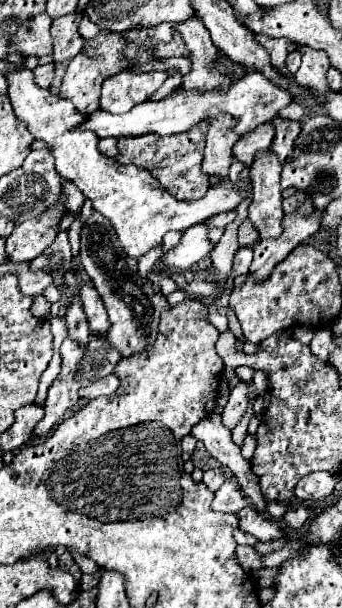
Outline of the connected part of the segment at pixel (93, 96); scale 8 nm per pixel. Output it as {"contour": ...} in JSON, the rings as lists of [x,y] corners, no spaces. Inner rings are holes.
{"contour":[[[163,22],[159,26],[149,26],[149,28],[143,26],[139,30],[101,32],[93,40],[85,40],[83,50],[67,66],[59,96],[73,102],[81,114],[91,114],[99,110],[101,82],[123,70],[137,70],[141,64],[147,64],[147,62],[161,62],[169,68],[181,70],[181,74],[187,74],[189,72],[187,58],[155,58],[155,54],[151,54],[151,46],[155,46],[155,42],[171,42],[171,34],[173,34],[173,28],[167,22]]]}

